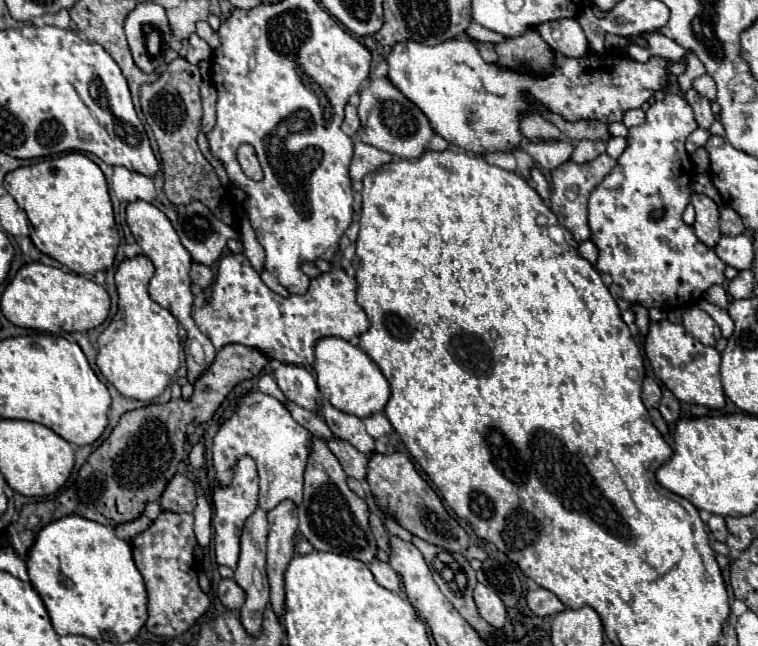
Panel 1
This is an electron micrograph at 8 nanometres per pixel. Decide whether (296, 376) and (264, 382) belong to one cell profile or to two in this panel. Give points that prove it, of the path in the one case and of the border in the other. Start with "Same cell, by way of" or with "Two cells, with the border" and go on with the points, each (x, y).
Two cells, with the border (273, 375), (275, 381), (277, 382), (277, 385), (279, 386), (279, 389), (281, 389), (281, 391), (285, 394), (285, 397), (287, 397), (288, 401)

